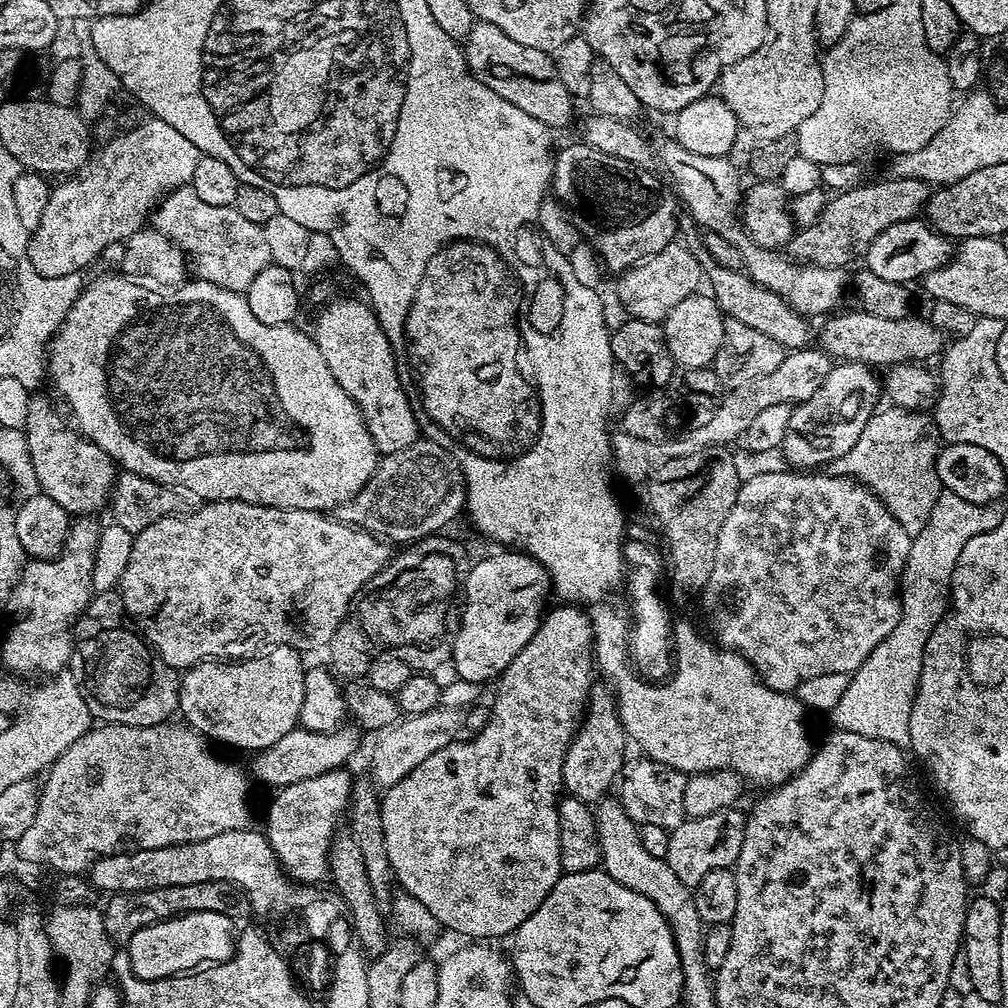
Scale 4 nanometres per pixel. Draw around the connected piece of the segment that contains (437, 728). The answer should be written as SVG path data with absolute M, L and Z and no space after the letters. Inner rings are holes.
M444 704L438 705L434 710L426 710L426 714L404 716L396 721L390 728L385 728L379 733L376 745L372 748L372 777L371 783L377 789L387 790L393 788L414 766L420 766L447 744L452 743L461 735L464 728L465 709L454 709Z

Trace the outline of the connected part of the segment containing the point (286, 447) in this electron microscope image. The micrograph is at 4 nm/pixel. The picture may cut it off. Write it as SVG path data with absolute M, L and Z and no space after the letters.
M109 270L102 276L89 279L46 349L47 379L52 379L57 394L68 403L67 411L70 416L72 411L71 419L75 427L84 433L87 440L102 446L102 450L106 450L106 454L110 454L113 462L123 471L142 474L144 478L175 486L185 493L193 492L194 495L201 496L199 499L204 502L241 500L271 508L301 508L311 512L324 512L337 509L341 504L353 500L374 474L378 453L374 438L370 438L370 430L366 430L366 422L358 406L354 406L350 394L346 394L346 390L342 390L342 386L334 382L334 374L330 374L330 366L326 366L326 358L322 358L322 350L318 350L315 339L292 324L266 326L266 322L258 322L258 318L254 318L250 310L247 295L239 291L212 284L212 292L212 308L204 308L204 348L188 348L188 332L180 332L180 324L188 324L188 314L196 314L196 306L180 308L180 312L176 312L180 316L166 316L166 320L148 334L124 332L124 340L116 340L116 318L136 318L138 290L132 284L116 280L116 276Z

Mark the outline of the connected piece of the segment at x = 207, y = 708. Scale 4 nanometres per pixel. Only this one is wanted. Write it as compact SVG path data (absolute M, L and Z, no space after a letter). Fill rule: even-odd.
M285 644L246 660L202 660L183 669L179 715L183 723L209 741L245 748L248 754L261 752L300 723L306 671L300 660L301 653Z

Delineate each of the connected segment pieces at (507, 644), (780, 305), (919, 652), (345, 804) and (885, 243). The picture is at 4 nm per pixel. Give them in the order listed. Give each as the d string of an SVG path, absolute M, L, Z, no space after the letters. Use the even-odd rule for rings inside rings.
M496 550L493 556L488 556L485 560L480 560L476 565L467 569L466 575L462 580L462 593L464 592L464 613L460 616L460 629L455 629L454 639L452 640L452 654L450 657L451 667L456 667L455 675L461 680L466 682L476 683L478 685L487 685L486 682L495 681L499 677L501 672L506 670L506 666L510 666L512 659L518 654L518 650L522 650L522 646L526 646L526 642L530 642L530 638L538 630L541 619L546 611L546 603L544 599L550 596L550 581L548 578L548 572L545 568L537 562L533 556L527 556L525 552L519 550Z
M703 246L695 247L693 252L706 284L710 286L709 293L727 317L744 322L750 328L766 334L786 350L801 349L811 341L809 321L794 311L787 300L758 286L741 269L722 266Z
M944 490L937 499L937 504L926 521L926 526L917 536L912 537L909 557L904 563L904 572L900 576L900 621L894 630L862 662L857 672L851 673L846 690L842 698L838 698L838 706L834 706L830 713L835 727L841 732L853 732L854 734L866 734L870 738L885 740L898 747L907 749L910 745L910 716L912 703L916 697L916 691L920 685L922 674L922 662L926 642L934 630L934 626L947 612L952 599L952 575L958 562L958 554L962 554L962 546L970 542L978 534L986 530L994 530L998 526L1002 512L996 506L981 506L958 498L958 494Z
M336 768L333 772L318 774L318 778L306 778L306 782L294 782L290 786L279 789L268 808L268 828L266 835L276 857L280 860L285 872L291 879L303 882L308 886L319 885L319 880L329 875L328 852L332 840L338 835L340 819L345 819L350 808L354 791L354 779L344 768Z
M923 219L903 220L894 226L886 226L868 247L866 268L889 282L911 285L911 280L919 281L927 272L939 268L954 251L949 237L937 232Z

